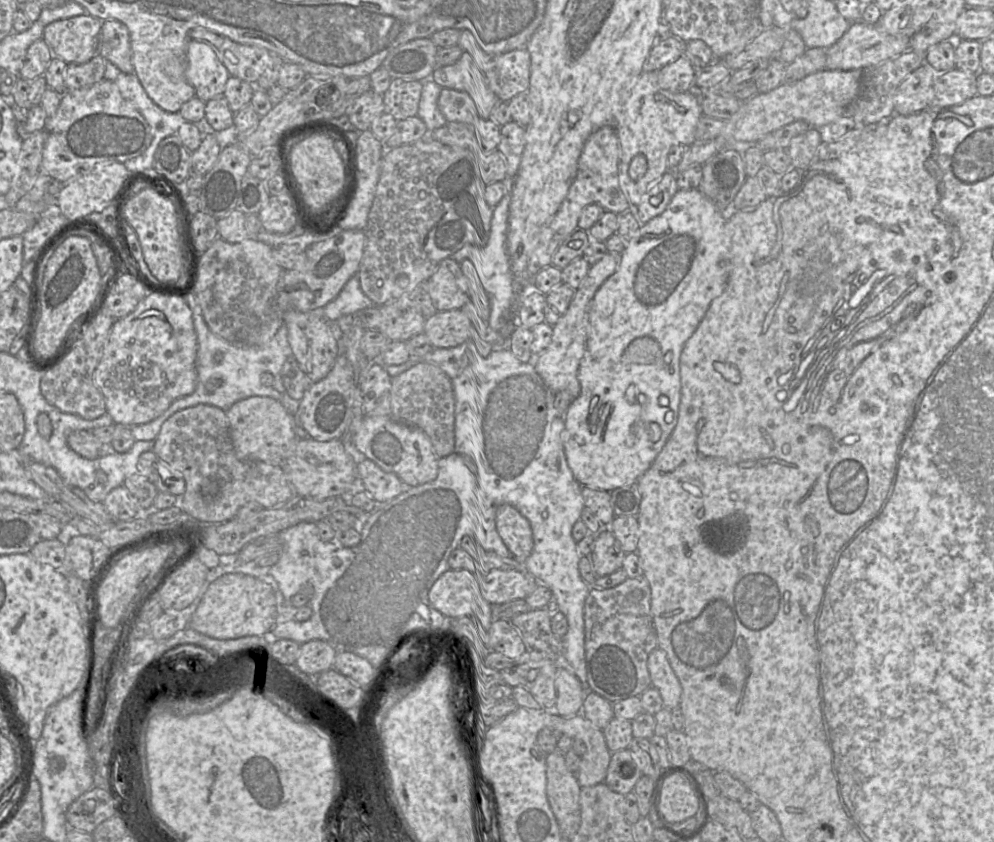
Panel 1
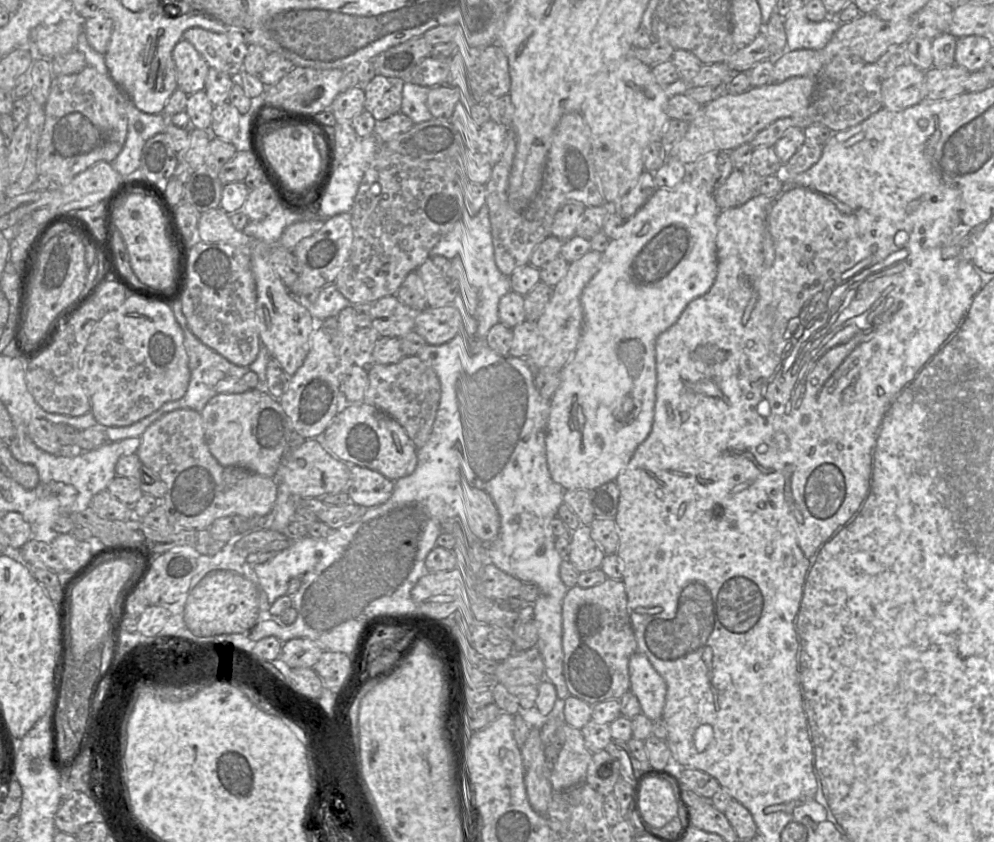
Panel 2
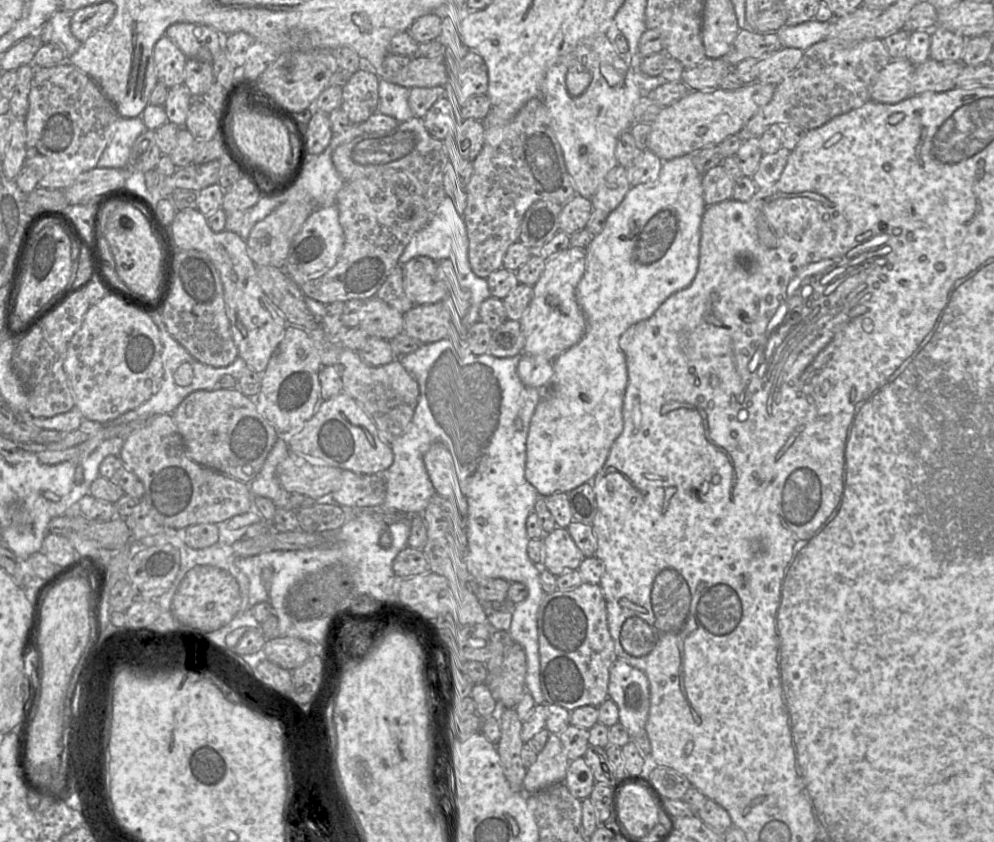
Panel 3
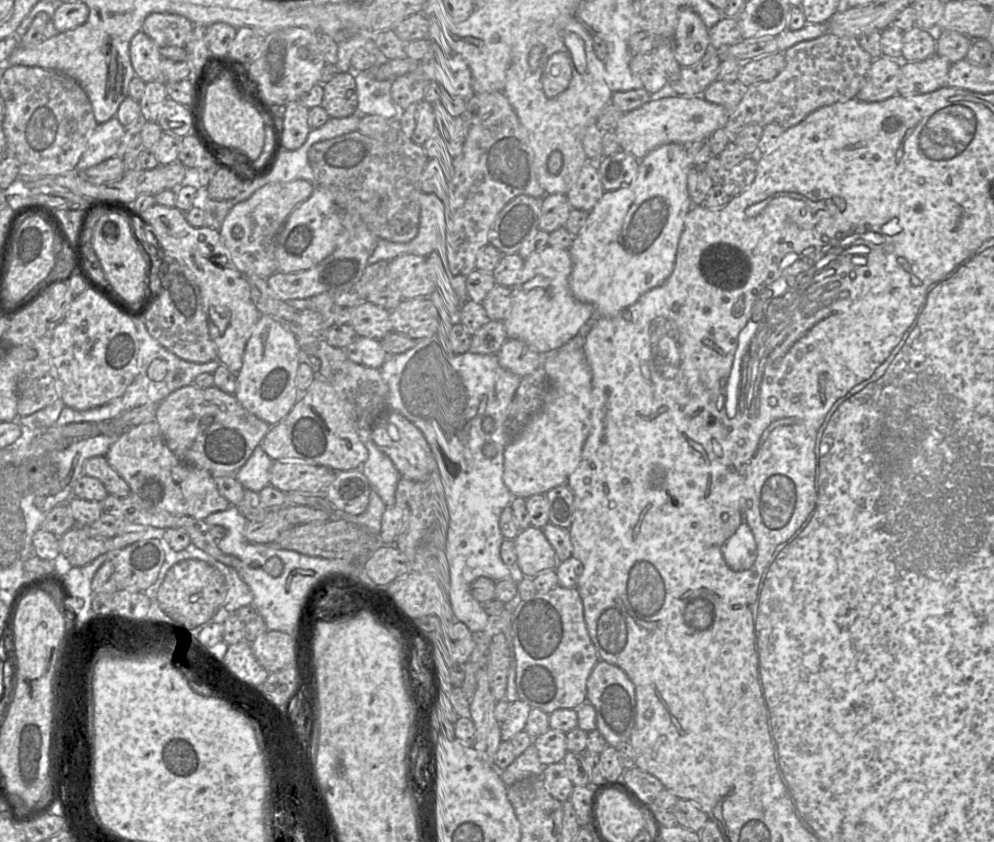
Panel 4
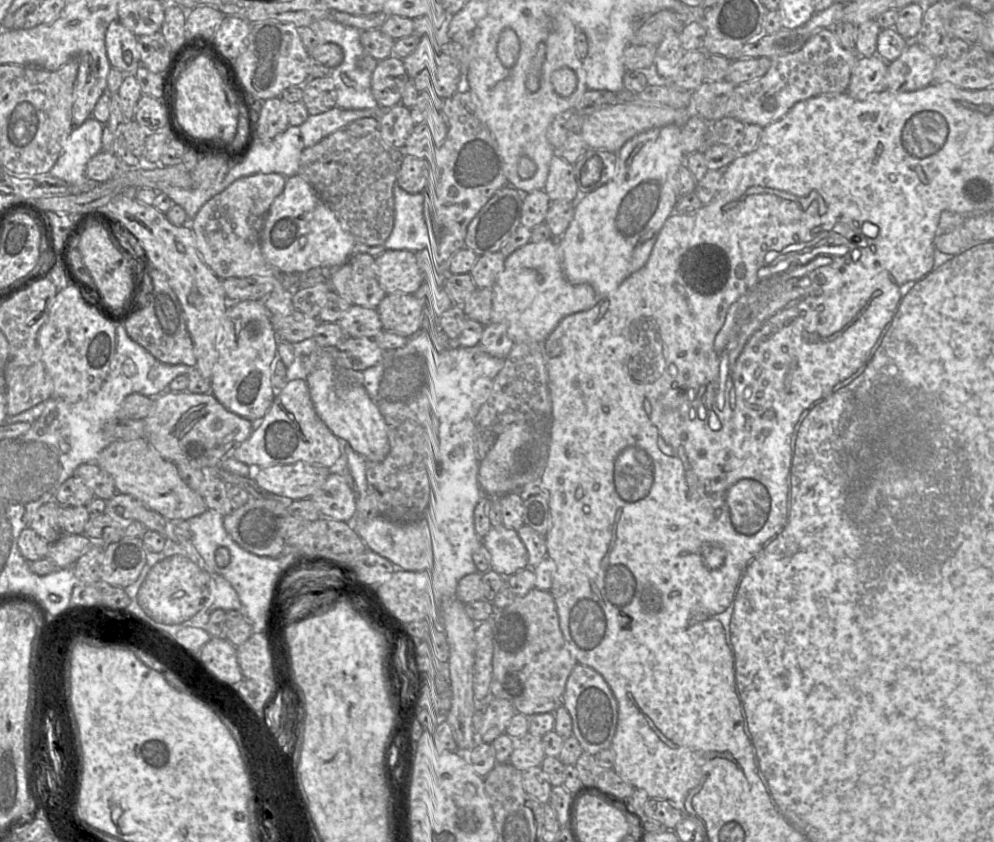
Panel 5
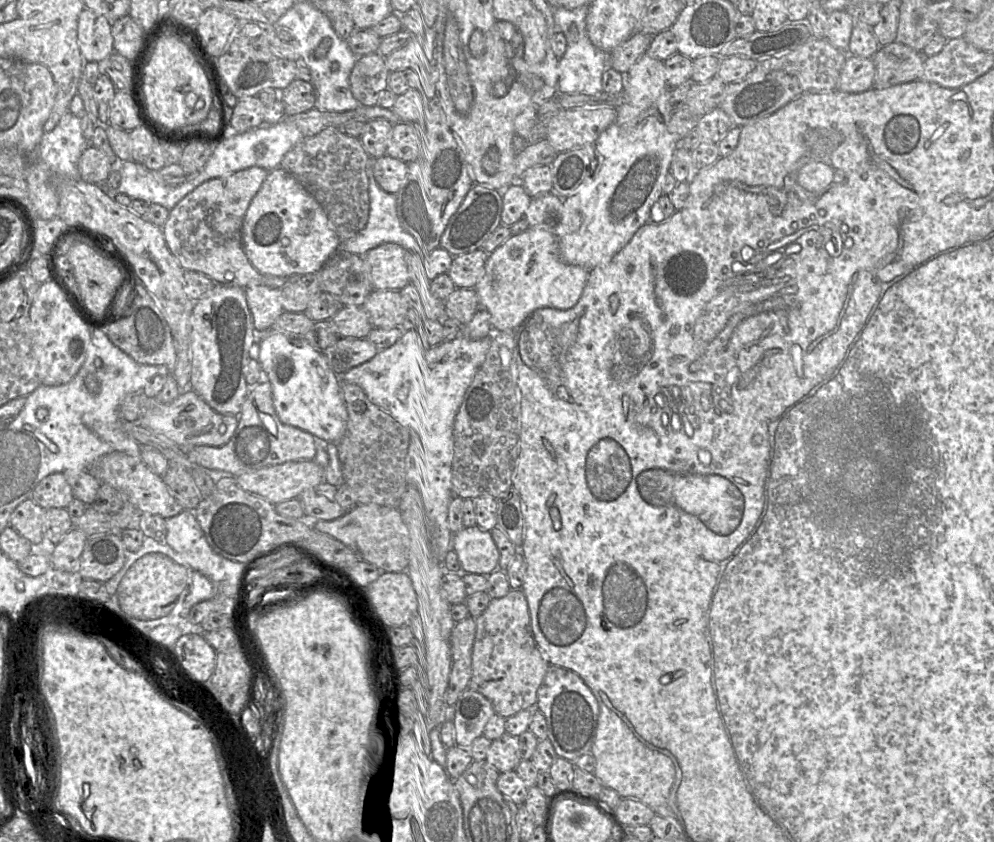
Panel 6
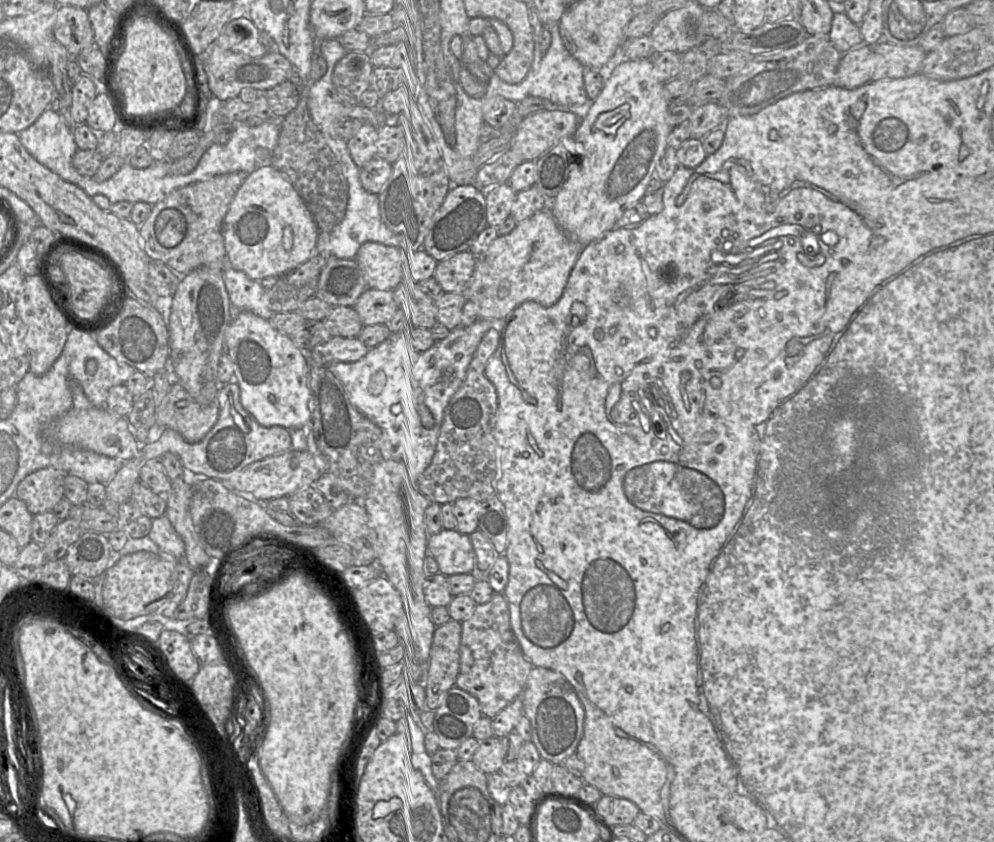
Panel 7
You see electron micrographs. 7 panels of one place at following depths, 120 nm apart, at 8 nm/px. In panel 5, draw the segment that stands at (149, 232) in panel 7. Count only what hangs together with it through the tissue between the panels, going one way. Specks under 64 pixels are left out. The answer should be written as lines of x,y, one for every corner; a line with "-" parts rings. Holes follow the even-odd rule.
278,173
239,178
207,201
189,220
199,255
219,278
275,277
282,288
291,291
308,287
300,286
299,274
285,274
272,266
261,248
260,235
265,218
273,201
282,193
286,179

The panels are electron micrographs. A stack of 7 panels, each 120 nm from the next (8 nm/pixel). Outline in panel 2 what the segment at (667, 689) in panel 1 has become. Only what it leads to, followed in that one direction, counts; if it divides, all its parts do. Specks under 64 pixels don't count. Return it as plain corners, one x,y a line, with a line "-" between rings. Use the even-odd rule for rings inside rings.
634,654
629,661
630,692
641,706
641,714
652,721
661,720
667,686
646,656

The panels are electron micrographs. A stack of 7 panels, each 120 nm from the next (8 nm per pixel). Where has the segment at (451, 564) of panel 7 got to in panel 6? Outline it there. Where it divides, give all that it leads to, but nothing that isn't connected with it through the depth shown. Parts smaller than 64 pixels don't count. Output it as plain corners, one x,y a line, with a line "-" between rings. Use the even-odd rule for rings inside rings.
477,526
464,528
454,534
452,550
462,574
488,576
499,569
500,553
491,531

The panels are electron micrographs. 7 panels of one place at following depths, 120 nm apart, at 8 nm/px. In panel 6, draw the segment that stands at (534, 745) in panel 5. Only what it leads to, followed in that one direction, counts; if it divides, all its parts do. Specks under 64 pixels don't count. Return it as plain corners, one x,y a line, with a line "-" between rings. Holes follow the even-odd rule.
507,733
491,742
485,757
500,773
514,771
522,759
518,736

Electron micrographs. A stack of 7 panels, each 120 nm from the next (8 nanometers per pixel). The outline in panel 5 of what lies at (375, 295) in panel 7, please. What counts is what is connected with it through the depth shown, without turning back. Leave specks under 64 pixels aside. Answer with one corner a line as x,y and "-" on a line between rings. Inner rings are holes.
387,294
376,310
380,316
383,330
410,338
419,333
423,327
423,307
412,294

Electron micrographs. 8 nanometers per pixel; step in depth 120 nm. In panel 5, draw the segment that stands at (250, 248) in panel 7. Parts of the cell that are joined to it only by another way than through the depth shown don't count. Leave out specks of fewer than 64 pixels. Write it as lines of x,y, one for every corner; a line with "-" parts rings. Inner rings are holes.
297,174
286,178
285,187
273,201
261,230
266,260
285,274
339,267
353,255
356,242
304,177

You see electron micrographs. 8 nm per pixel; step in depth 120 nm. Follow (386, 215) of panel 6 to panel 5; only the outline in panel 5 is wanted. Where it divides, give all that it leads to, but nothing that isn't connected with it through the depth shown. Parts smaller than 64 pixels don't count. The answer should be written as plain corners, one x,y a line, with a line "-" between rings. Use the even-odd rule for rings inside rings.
395,188
394,227
383,245
356,244
355,253
367,253
377,257
386,250
410,250
418,252
433,248
433,238
424,215
425,197
422,193
409,193

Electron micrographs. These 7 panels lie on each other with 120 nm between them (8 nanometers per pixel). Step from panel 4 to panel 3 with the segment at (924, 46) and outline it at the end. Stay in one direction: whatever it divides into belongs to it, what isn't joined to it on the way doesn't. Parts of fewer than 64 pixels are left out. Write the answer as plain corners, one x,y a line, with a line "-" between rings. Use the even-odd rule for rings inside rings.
936,26
931,30
930,59
961,62
966,38

